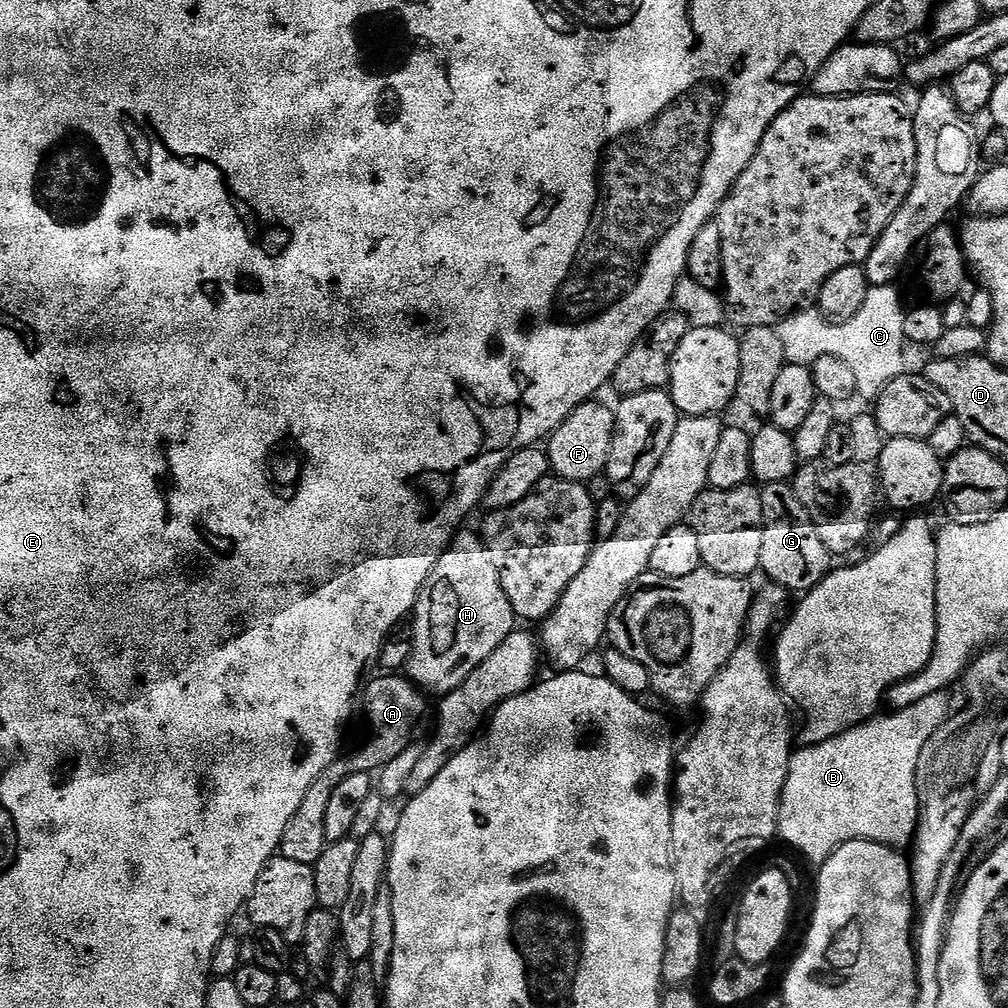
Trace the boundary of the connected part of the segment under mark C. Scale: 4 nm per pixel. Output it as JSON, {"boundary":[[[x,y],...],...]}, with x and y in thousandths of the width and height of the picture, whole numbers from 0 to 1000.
{"boundary":[[[873,282],[862,285],[859,300],[855,300],[855,308],[843,315],[843,319],[824,321],[809,305],[799,306],[781,313],[769,322],[772,335],[776,335],[778,356],[783,361],[803,364],[812,355],[835,355],[843,368],[847,370],[849,388],[861,399],[868,398],[875,386],[887,379],[887,375],[898,372],[897,345],[897,311],[899,302],[893,299],[892,285]]]}

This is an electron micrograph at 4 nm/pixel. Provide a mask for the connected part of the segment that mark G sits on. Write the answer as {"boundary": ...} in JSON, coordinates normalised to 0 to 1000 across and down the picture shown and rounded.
{"boundary":[[[785,479],[759,480],[754,484],[756,494],[756,510],[758,511],[758,529],[756,530],[756,554],[753,566],[763,571],[765,578],[771,583],[780,583],[783,588],[797,589],[808,581],[814,579],[827,563],[827,553],[819,546],[819,538],[812,534],[812,526],[806,520],[802,507],[790,493],[790,485]]]}

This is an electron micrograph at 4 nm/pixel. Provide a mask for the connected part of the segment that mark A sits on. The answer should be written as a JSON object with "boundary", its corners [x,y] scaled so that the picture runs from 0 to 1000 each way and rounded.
{"boundary":[[[377,673],[374,676],[374,679],[372,676],[365,684],[359,721],[353,733],[343,744],[343,748],[339,748],[339,752],[335,752],[335,756],[331,756],[331,760],[327,760],[327,764],[319,768],[315,776],[312,776],[308,788],[304,788],[304,796],[300,796],[296,808],[292,808],[280,831],[277,848],[292,859],[310,863],[319,849],[323,840],[323,804],[327,801],[331,788],[335,788],[335,784],[339,784],[339,780],[343,780],[347,772],[369,768],[383,760],[383,756],[404,743],[405,737],[417,726],[422,688],[412,678],[401,673]]]}

